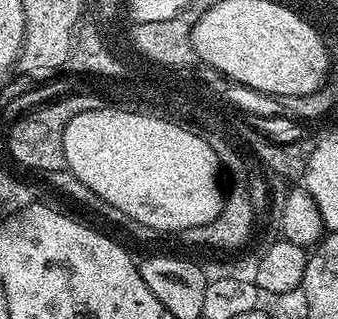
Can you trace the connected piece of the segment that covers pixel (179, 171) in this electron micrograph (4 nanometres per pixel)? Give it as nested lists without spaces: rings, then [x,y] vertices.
[[[105,106],[86,110],[70,118],[64,127],[64,149],[69,172],[104,200],[113,213],[121,212],[144,228],[180,234],[187,227],[213,222],[223,209],[226,196],[223,191],[220,193],[221,157],[216,156],[204,136],[194,134],[173,121]]]

